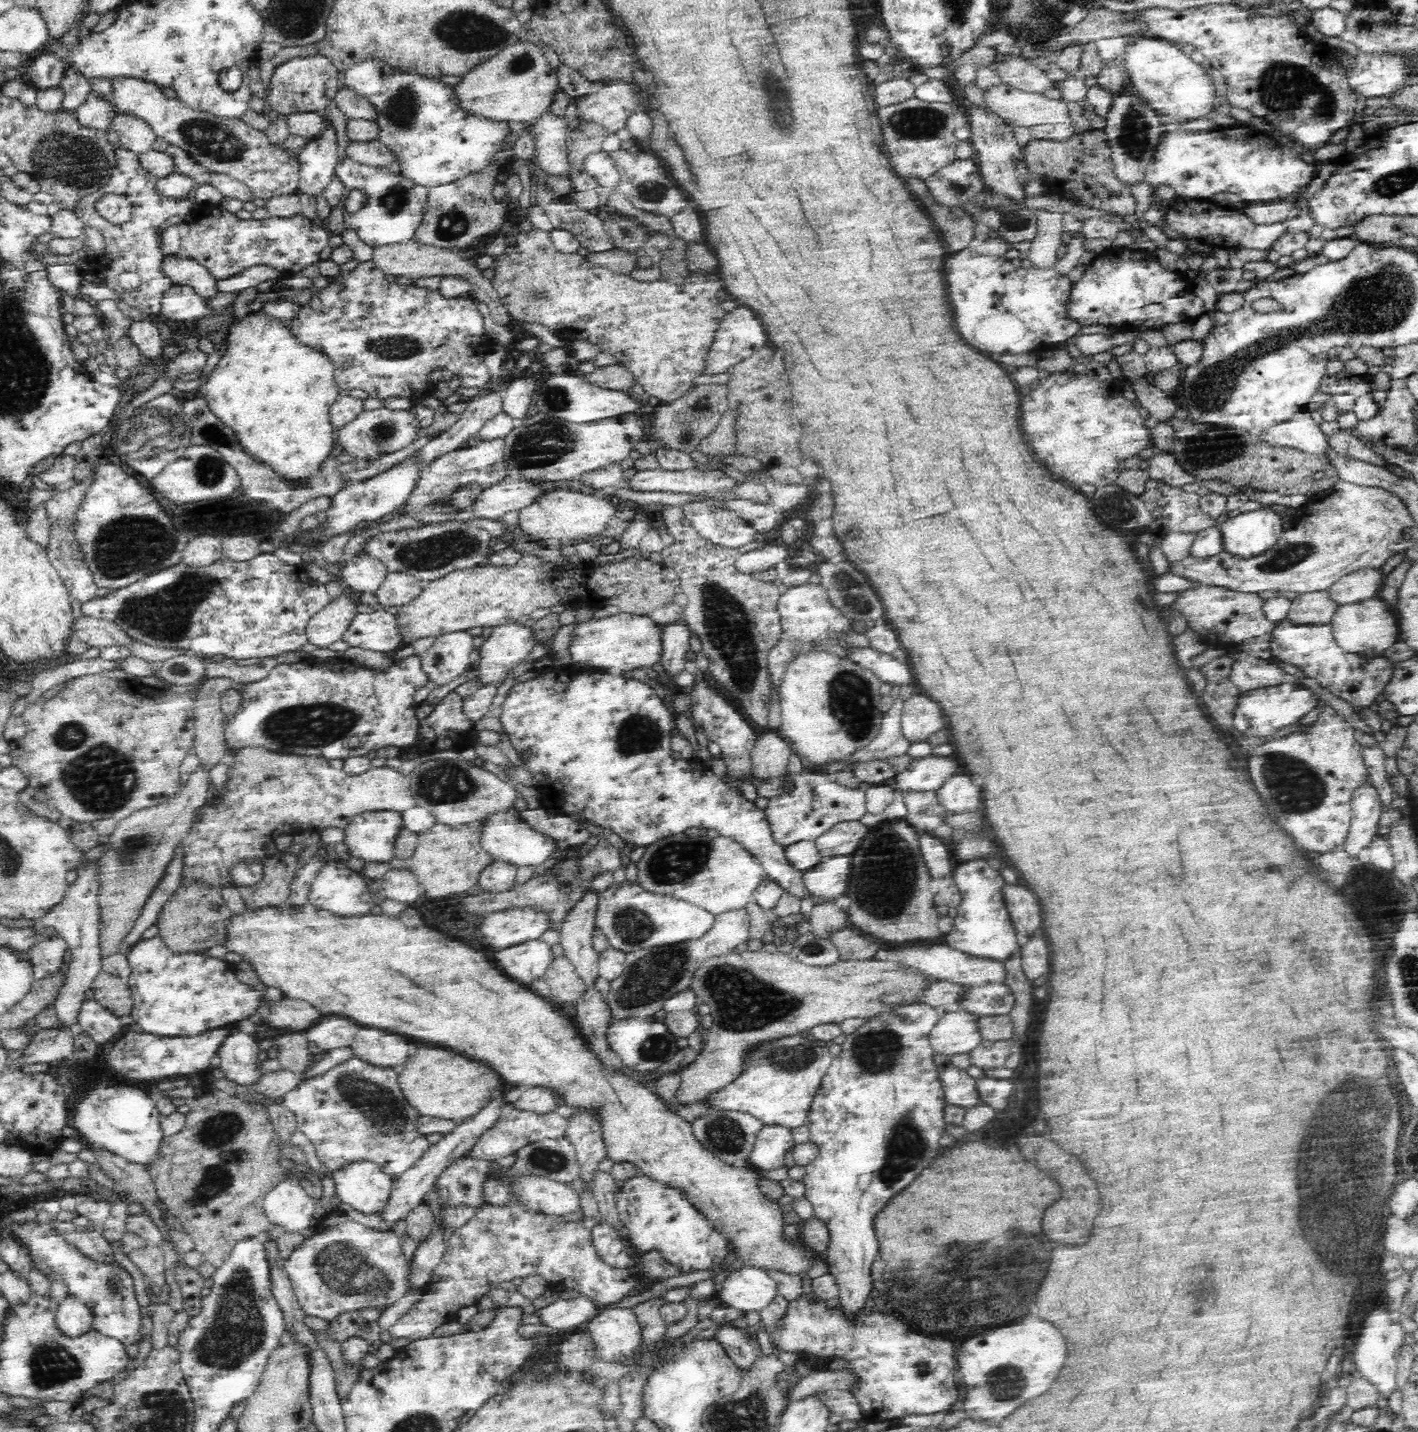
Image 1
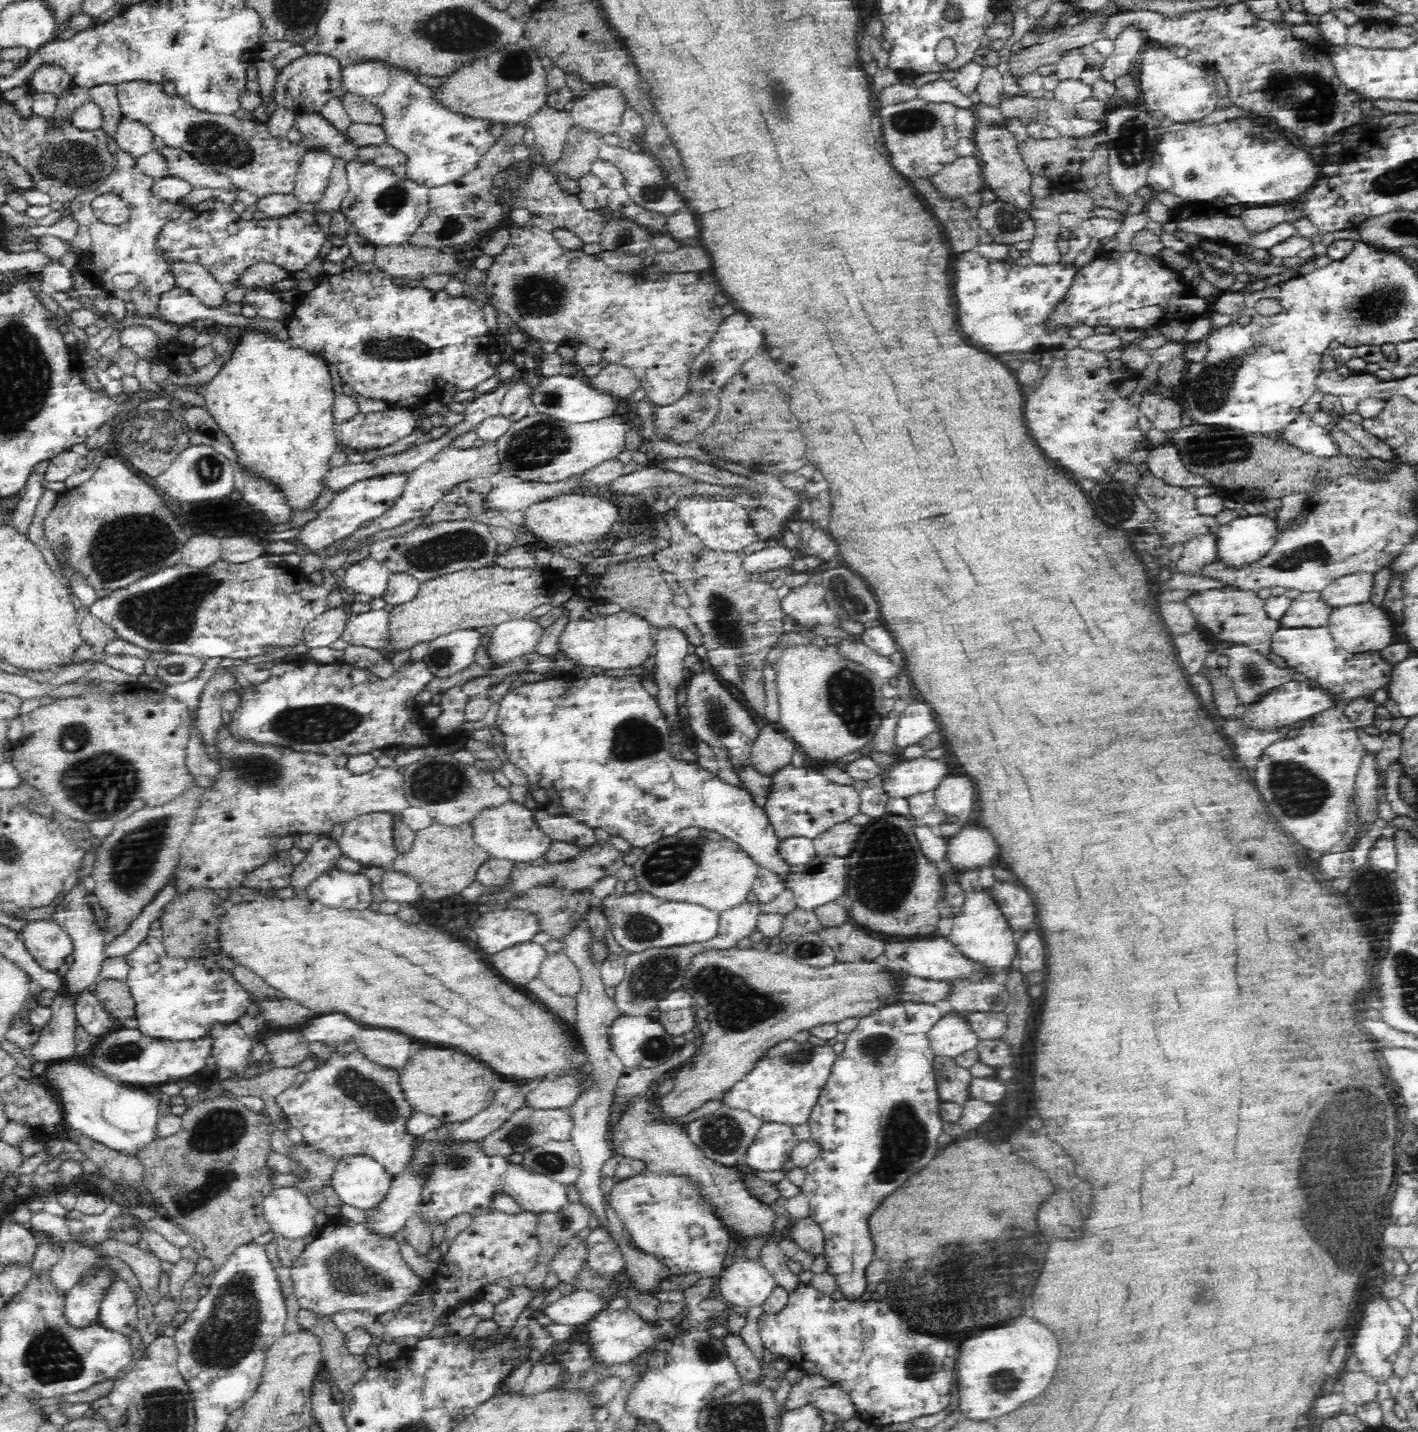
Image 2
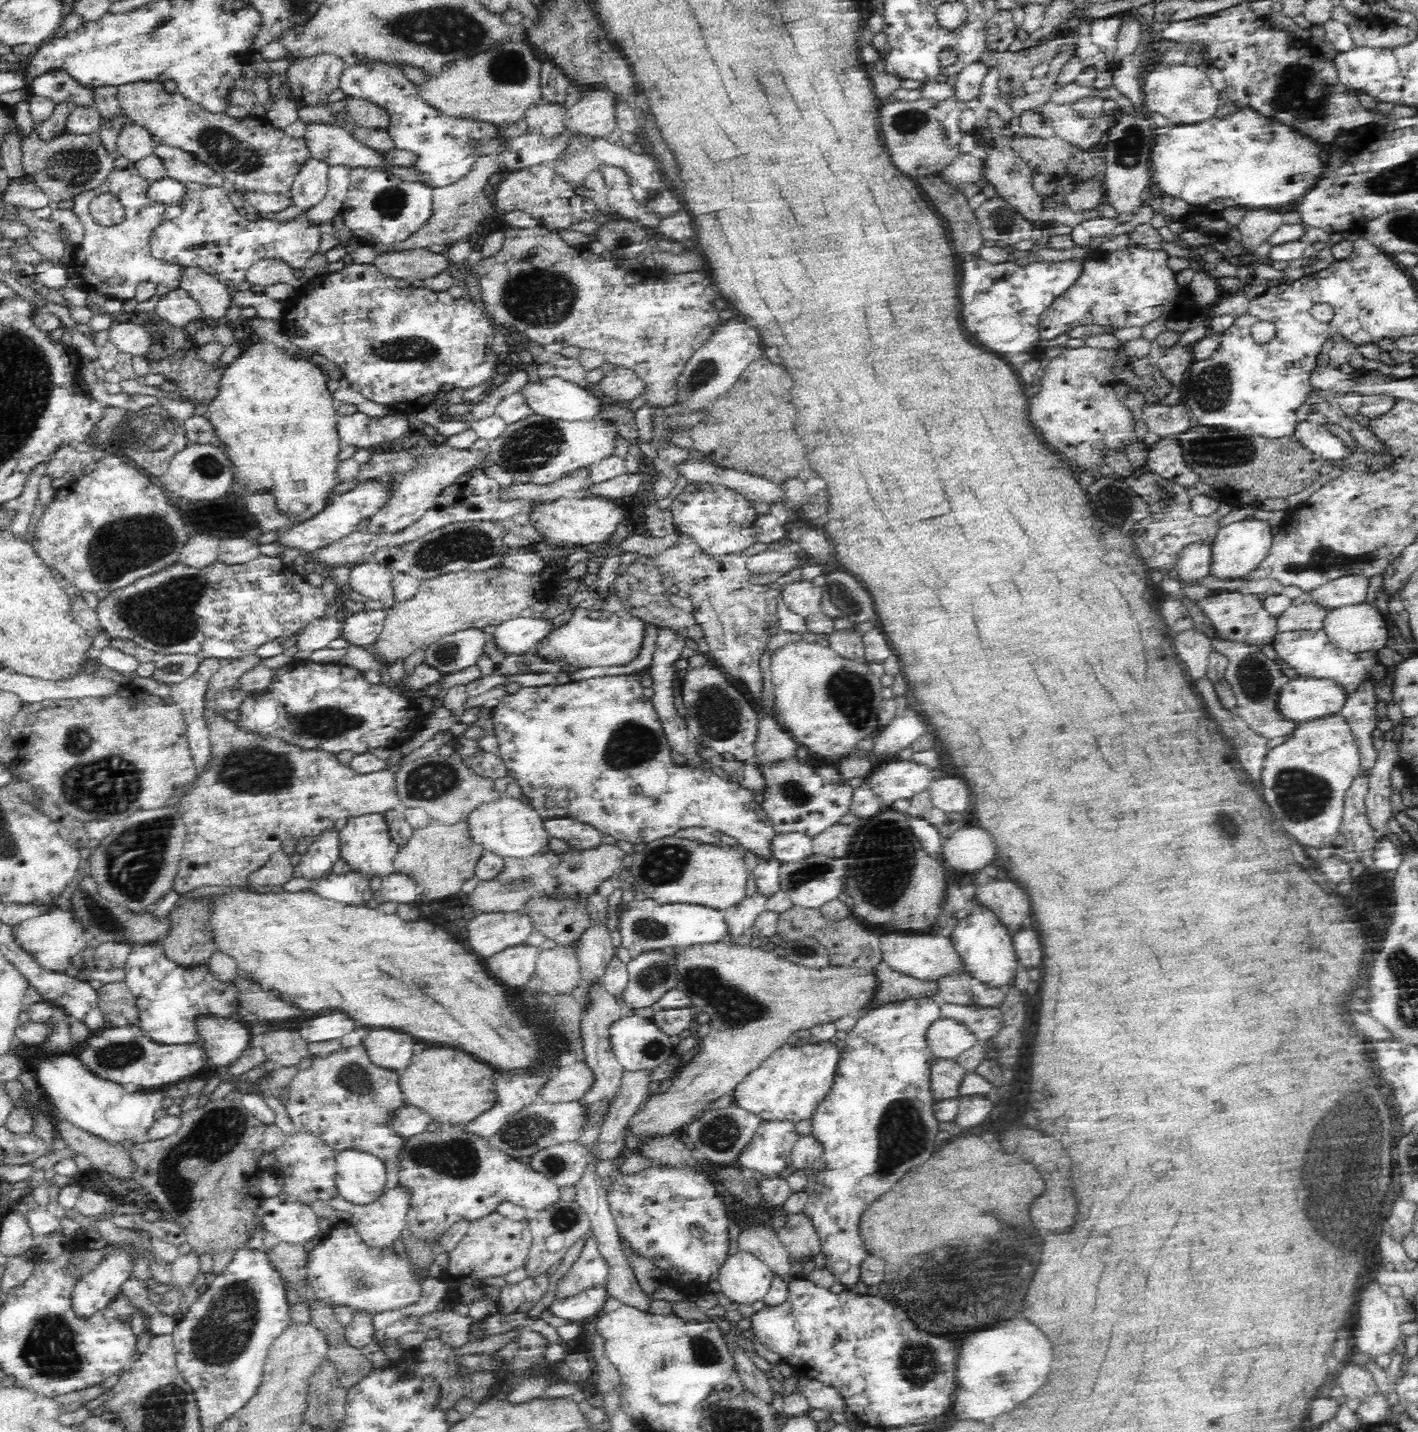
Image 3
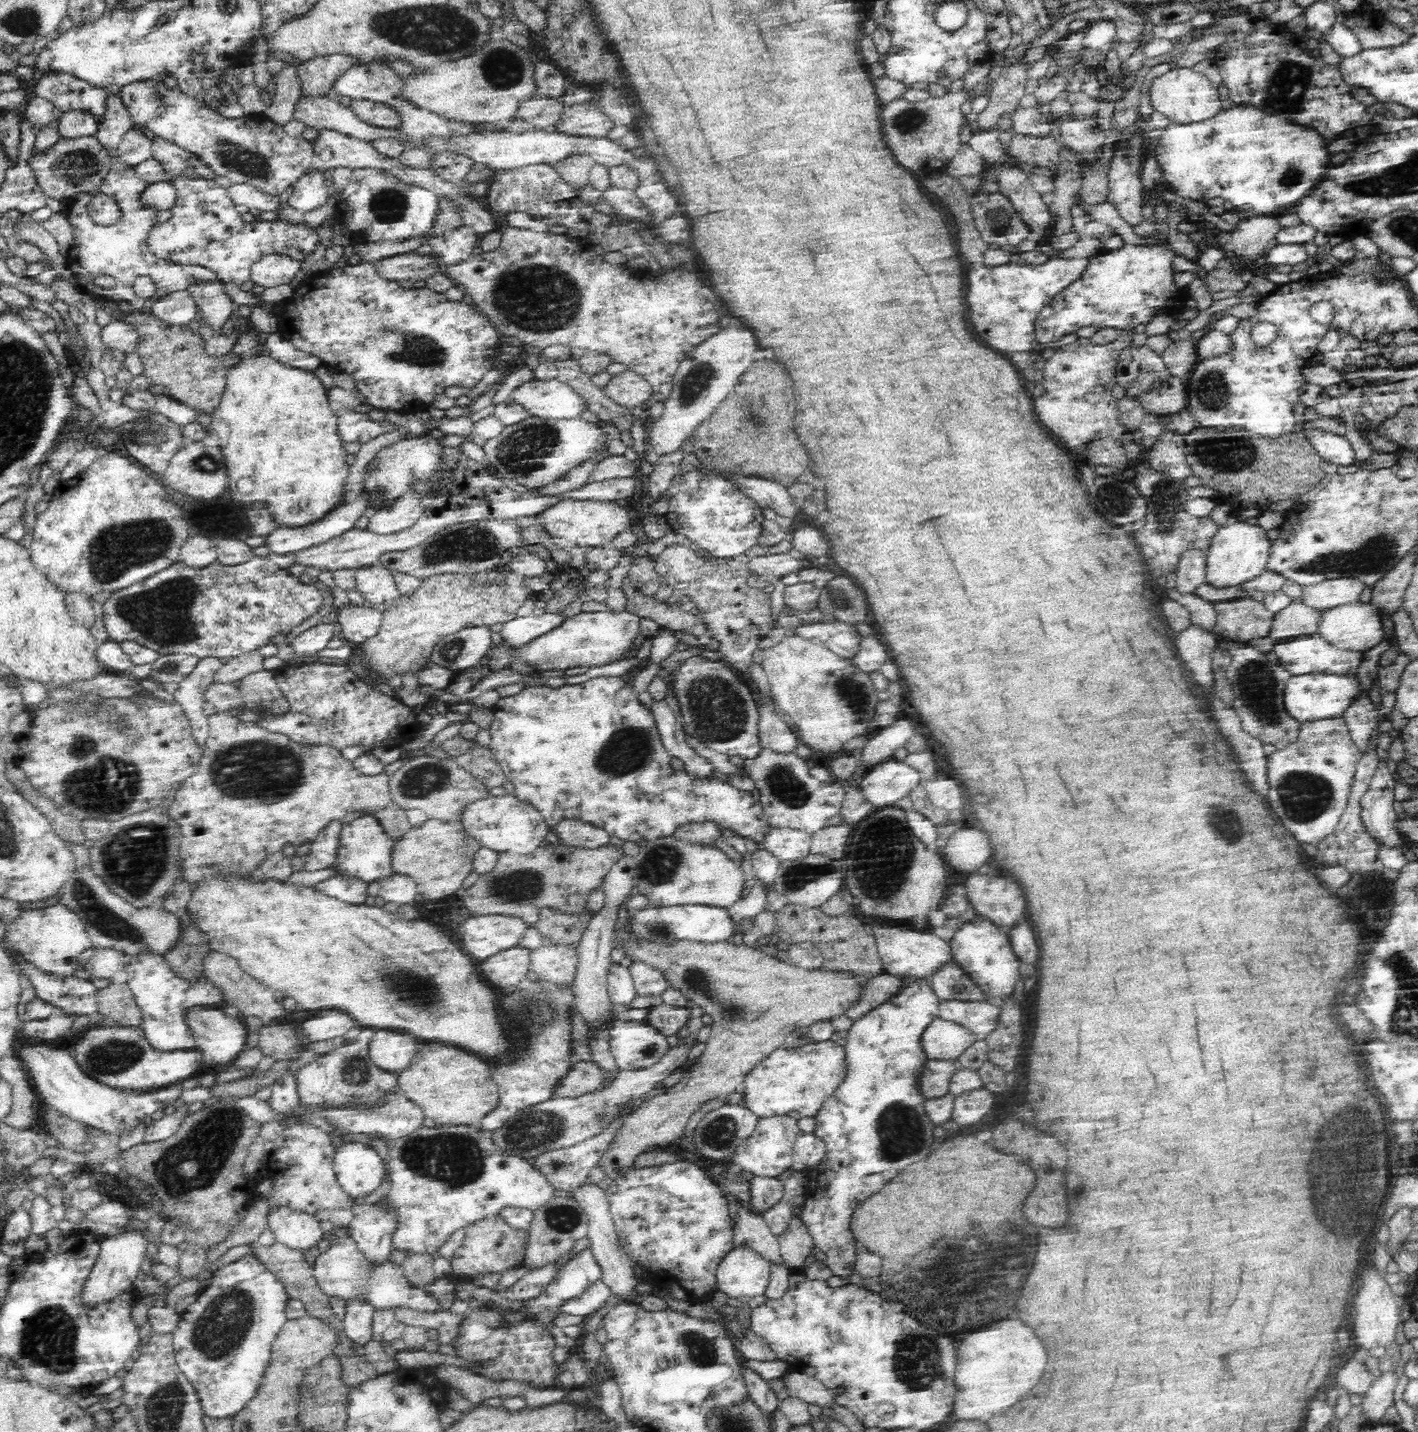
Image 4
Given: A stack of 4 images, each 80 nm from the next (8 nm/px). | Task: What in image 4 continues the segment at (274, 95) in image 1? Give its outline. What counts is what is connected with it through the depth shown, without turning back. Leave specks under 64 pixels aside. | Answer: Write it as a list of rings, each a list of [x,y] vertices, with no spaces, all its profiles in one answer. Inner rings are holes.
[[[350,55],[320,56],[298,63],[302,95],[324,96],[342,73],[359,64]]]

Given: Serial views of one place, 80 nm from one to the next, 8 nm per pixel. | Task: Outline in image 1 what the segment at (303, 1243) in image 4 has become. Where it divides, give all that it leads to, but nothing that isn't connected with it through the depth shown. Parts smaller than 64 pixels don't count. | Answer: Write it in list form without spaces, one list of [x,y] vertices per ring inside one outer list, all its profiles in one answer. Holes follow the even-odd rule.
[[[282,1180],[271,1192],[268,1192],[264,1200],[264,1211],[267,1220],[290,1235],[298,1235],[306,1228],[313,1229],[311,1224],[314,1209],[315,1202],[313,1198],[306,1194],[304,1188],[296,1180]]]

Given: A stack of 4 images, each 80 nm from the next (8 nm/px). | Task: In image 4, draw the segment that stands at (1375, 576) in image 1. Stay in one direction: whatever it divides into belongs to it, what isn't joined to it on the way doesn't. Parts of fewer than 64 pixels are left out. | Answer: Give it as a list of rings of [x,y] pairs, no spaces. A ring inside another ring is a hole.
[[[1350,577],[1323,580],[1318,584],[1303,586],[1299,601],[1308,608],[1325,611],[1343,604],[1360,602],[1365,584]]]

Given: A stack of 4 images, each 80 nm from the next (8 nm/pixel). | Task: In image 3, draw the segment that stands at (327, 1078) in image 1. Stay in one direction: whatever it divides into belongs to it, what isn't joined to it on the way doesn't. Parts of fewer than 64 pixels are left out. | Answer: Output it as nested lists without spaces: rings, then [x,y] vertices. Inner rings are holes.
[[[360,1043],[348,1048],[341,1047],[326,1058],[314,1056],[312,1064],[304,1070],[299,1070],[290,1082],[290,1090],[277,1098],[286,1106],[287,1113],[300,1131],[312,1131],[318,1133],[326,1144],[334,1148],[334,1152],[342,1149],[362,1149],[362,1151],[374,1153],[383,1162],[394,1160],[395,1154],[401,1149],[403,1138],[396,1136],[385,1122],[403,1102],[403,1094],[399,1087],[399,1072],[388,1072],[385,1068],[374,1064],[366,1050],[366,1045]]]

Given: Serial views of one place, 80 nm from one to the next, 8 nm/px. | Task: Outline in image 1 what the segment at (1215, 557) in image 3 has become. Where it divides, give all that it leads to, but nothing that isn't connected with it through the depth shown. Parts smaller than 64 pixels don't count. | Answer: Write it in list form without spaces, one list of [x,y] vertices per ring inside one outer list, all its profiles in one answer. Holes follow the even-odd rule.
[[[1268,505],[1246,513],[1233,513],[1219,524],[1223,552],[1240,560],[1260,556],[1277,544],[1282,517]]]

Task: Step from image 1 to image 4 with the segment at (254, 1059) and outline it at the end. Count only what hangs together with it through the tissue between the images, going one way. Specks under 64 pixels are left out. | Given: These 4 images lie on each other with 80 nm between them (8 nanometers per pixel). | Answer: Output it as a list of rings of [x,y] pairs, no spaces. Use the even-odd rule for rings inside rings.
[[[206,1005],[191,1006],[187,1008],[184,1016],[186,1026],[195,1038],[195,1046],[202,1052],[203,1064],[225,1064],[234,1060],[240,1051],[245,1050],[248,1031],[245,1021],[240,1021],[238,1016],[231,1018],[222,1010]]]

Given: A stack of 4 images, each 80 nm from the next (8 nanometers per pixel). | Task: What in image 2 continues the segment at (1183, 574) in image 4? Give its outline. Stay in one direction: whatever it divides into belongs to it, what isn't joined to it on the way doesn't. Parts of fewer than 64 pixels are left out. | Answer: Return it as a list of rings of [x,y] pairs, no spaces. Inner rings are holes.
[[[1215,535],[1198,536],[1187,542],[1175,560],[1175,570],[1188,576],[1200,576],[1216,558]]]

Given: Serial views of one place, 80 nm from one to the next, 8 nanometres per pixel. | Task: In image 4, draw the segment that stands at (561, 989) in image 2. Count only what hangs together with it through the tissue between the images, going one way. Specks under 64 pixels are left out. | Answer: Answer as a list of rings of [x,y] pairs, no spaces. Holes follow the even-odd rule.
[[[564,945],[539,946],[529,951],[530,967],[541,980],[572,983],[577,972],[577,950]]]

